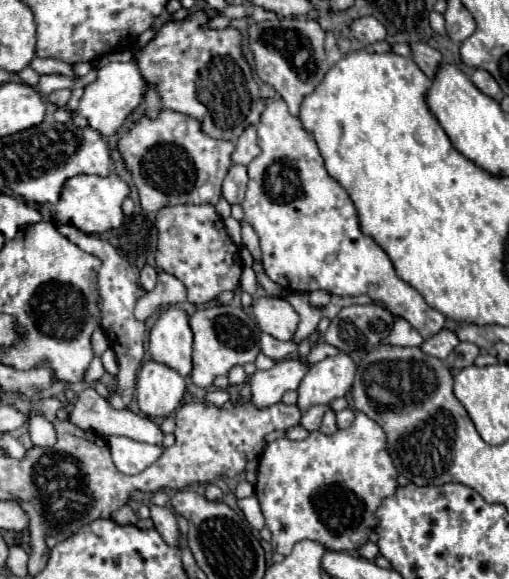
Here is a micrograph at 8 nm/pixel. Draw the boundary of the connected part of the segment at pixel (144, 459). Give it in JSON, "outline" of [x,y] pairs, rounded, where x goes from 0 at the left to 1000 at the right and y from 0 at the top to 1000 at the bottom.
{"outline":[[[216,755],[212,769],[220,779],[220,796],[228,800],[228,810],[244,820],[267,820],[283,813],[322,782],[318,769],[271,765],[251,755]]]}

